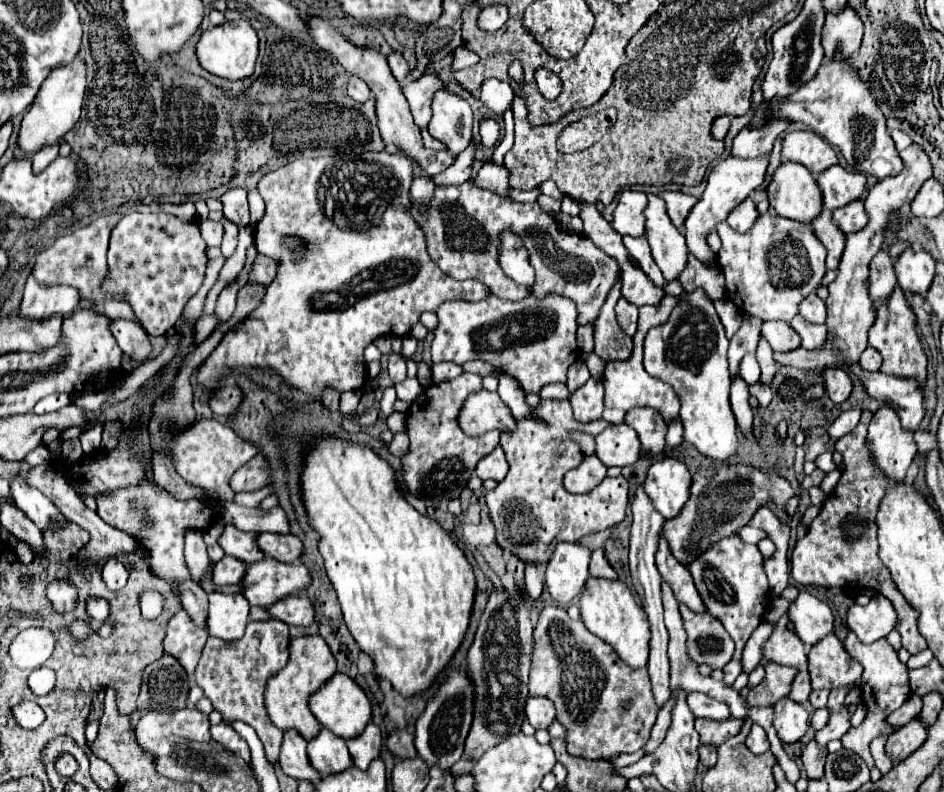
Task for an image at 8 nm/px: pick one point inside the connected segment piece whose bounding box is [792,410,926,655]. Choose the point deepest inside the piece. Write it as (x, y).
(840, 549)

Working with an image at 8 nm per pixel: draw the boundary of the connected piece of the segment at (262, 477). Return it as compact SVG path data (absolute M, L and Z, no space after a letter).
M256 455L248 465L240 467L232 479L230 479L230 487L238 493L238 491L254 491L254 489L260 489L264 485L270 483L270 475L272 475L272 469L270 469L270 463L266 457L262 455Z

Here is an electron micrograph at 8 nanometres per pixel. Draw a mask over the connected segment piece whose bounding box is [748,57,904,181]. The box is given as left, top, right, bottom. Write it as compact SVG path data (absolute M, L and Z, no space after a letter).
M842 57L824 63L818 69L816 77L804 87L800 87L794 95L778 103L762 101L748 127L762 127L762 123L768 123L770 119L806 123L814 133L822 135L822 139L826 139L832 147L838 145L844 159L855 170L865 175L874 175L879 181L898 175L904 167L894 141L886 131L882 111L876 107L872 95L858 77L856 69L846 65Z

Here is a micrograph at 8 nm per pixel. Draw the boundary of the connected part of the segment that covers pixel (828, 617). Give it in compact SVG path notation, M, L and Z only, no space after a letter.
M800 591L800 595L790 603L788 619L794 625L794 633L808 647L820 641L824 635L832 633L834 629L834 617L830 607L808 591Z

